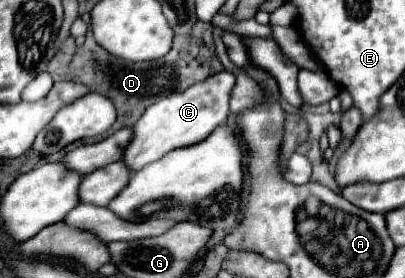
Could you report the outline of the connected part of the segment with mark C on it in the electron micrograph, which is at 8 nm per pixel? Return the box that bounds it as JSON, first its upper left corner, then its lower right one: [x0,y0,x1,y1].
[123,70,235,170]

